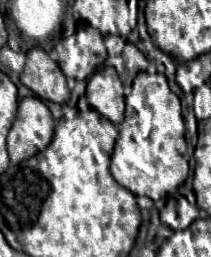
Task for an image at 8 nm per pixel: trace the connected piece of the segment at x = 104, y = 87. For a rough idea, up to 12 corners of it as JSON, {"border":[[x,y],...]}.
{"border":[[113,67],[87,83],[89,105],[111,123],[124,120],[125,98]]}

